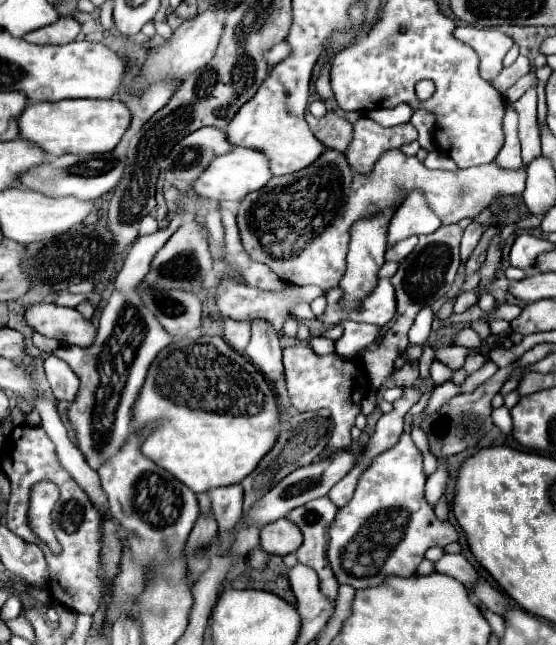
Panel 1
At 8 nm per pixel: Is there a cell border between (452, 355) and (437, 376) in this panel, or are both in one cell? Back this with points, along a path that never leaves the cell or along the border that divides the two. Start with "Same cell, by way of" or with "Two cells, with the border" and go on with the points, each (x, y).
Two cells, with the border (435, 357), (437, 358), (437, 360), (439, 360), (439, 362), (442, 362), (445, 366), (448, 366), (451, 370), (453, 370), (453, 372)

